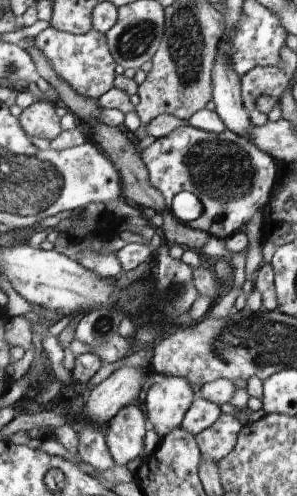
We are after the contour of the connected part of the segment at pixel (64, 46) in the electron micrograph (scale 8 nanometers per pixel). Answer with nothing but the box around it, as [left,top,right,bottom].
[35,25,115,99]

